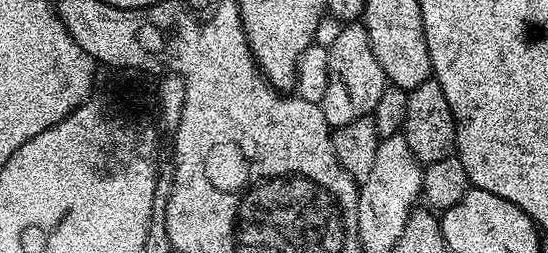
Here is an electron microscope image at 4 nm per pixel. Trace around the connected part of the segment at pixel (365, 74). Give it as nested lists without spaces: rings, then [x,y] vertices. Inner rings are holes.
[[[362,21],[346,23],[342,29],[327,46],[329,82],[321,103],[327,125],[332,128],[374,115],[377,100],[381,100],[381,92],[389,84],[377,56],[373,56],[373,44],[369,44],[369,32]]]

